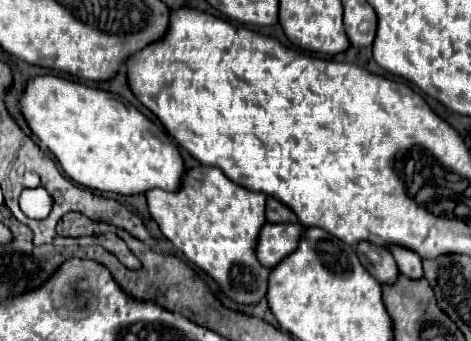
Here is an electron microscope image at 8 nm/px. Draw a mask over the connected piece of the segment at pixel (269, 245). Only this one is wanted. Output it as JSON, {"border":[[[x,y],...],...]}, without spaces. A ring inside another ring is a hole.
{"border":[[[266,223],[258,239],[258,259],[262,265],[274,267],[286,255],[294,253],[302,239],[304,225],[300,223]]]}

